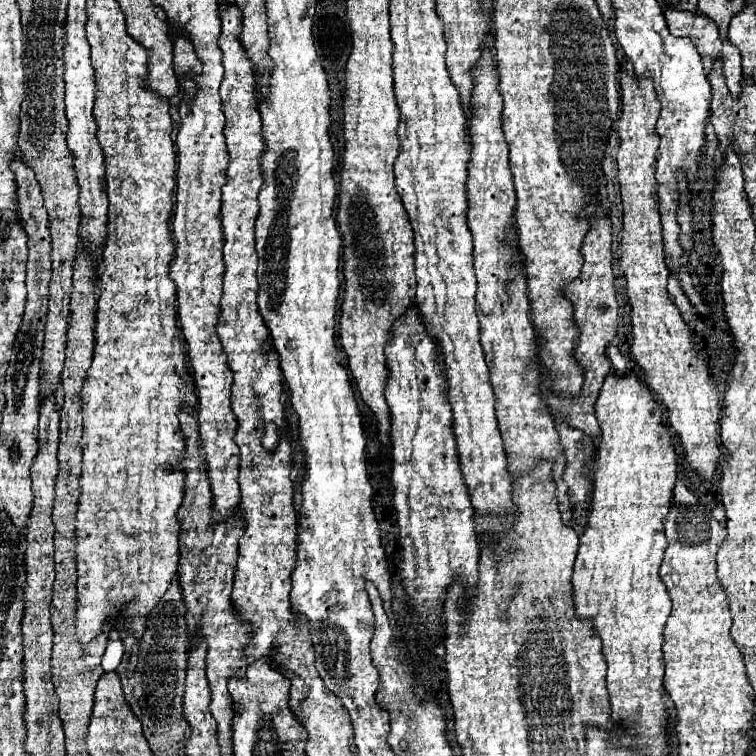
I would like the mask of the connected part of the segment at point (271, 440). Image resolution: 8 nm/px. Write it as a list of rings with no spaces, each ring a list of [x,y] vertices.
[[[275,423],[265,425],[265,437],[263,437],[263,447],[265,449],[273,449],[277,447],[277,439],[279,439],[279,429]]]

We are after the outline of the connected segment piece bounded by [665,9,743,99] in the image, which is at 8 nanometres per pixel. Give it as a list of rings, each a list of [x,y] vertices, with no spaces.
[[[665,11],[665,19],[667,23],[673,21],[673,23],[679,23],[675,27],[671,25],[671,31],[677,31],[679,35],[687,35],[697,51],[705,51],[705,55],[709,55],[713,61],[719,59],[723,63],[723,75],[727,79],[727,87],[729,87],[729,93],[739,99],[741,95],[741,81],[743,81],[743,75],[741,75],[741,57],[739,57],[739,51],[729,43],[729,41],[721,41],[719,39],[719,31],[717,31],[717,25],[703,17],[703,13],[689,13],[689,11]]]

